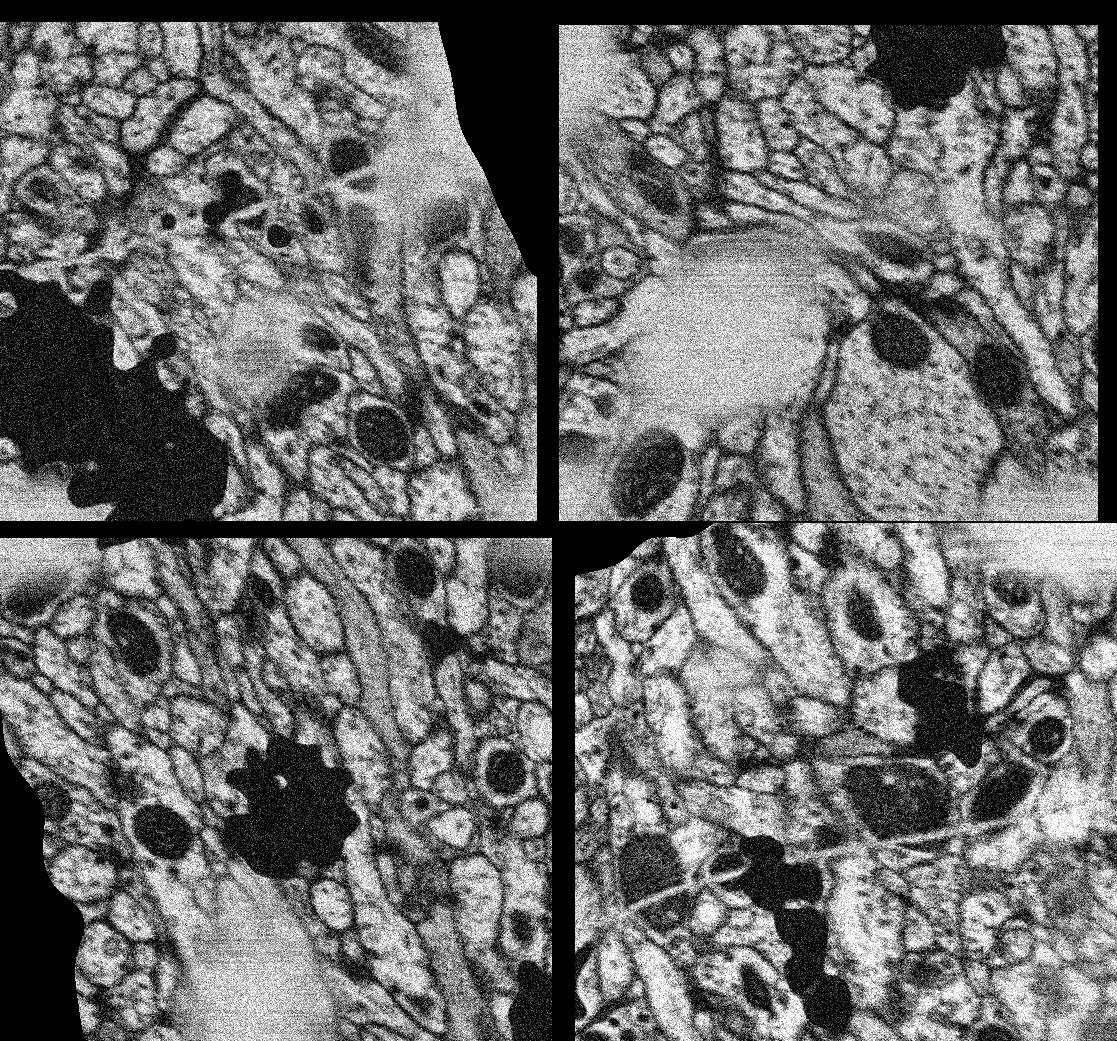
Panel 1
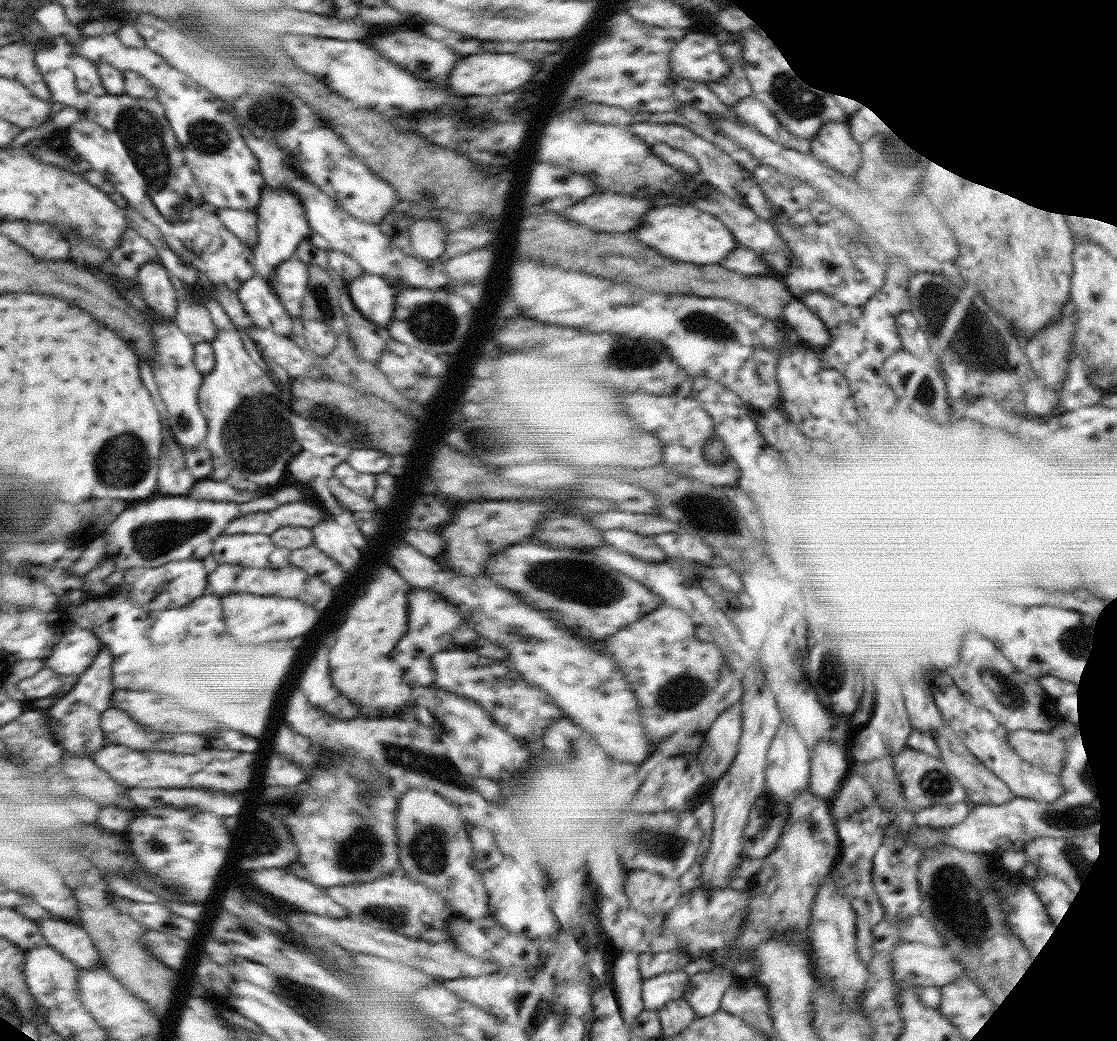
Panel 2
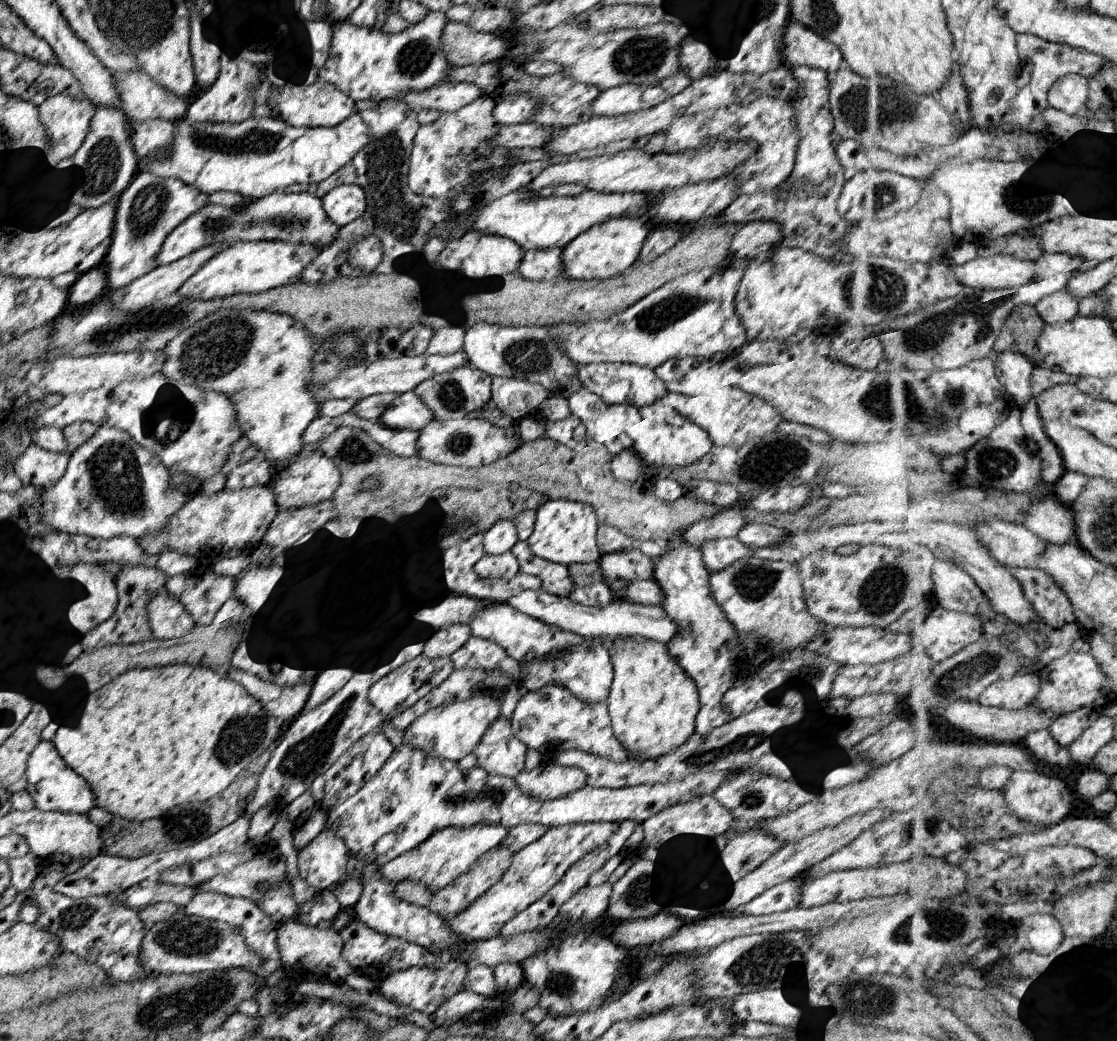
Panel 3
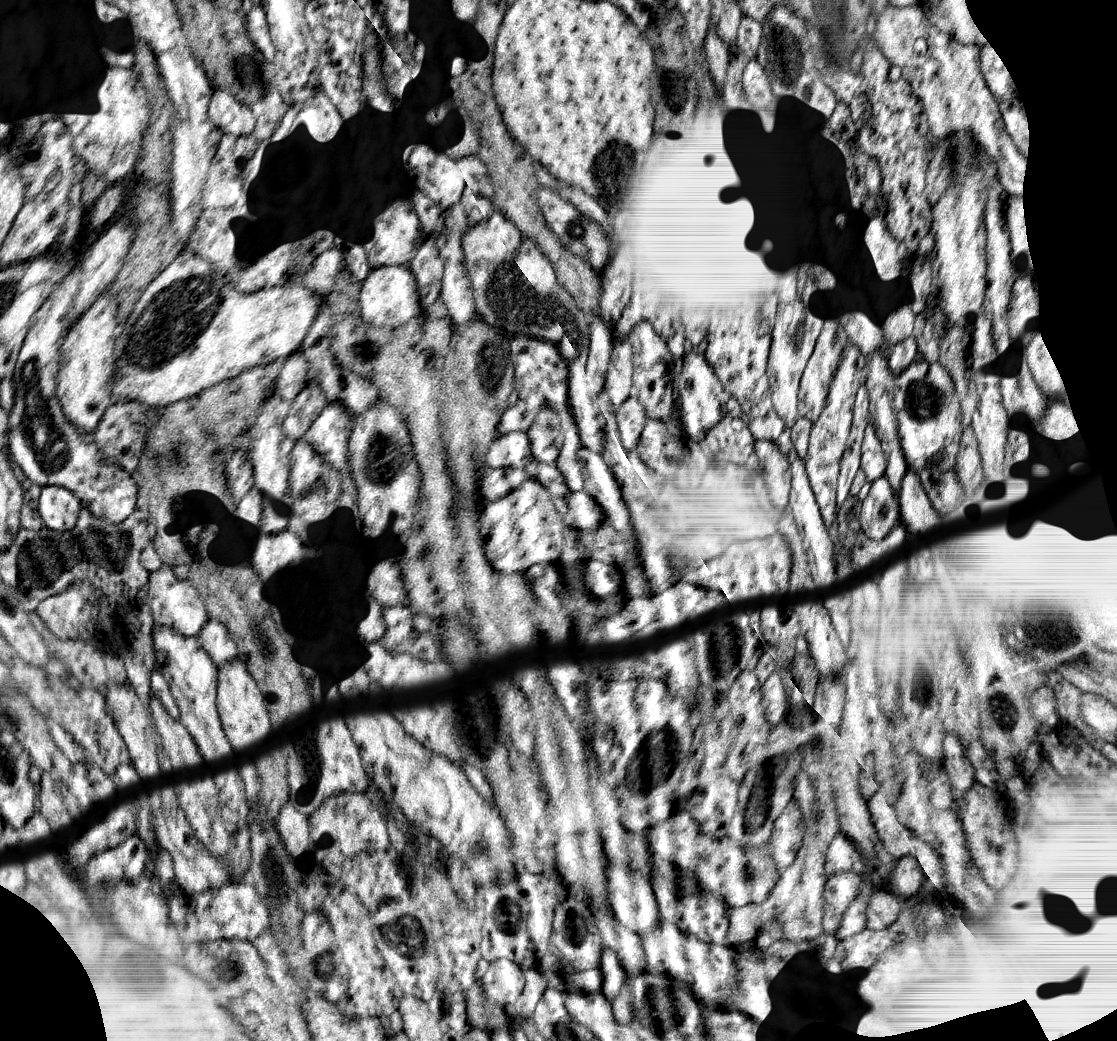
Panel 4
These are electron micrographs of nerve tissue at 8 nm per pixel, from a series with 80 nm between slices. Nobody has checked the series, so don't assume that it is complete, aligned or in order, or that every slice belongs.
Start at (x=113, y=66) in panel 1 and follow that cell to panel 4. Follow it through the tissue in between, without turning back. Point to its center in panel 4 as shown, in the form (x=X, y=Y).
(x=883, y=910)

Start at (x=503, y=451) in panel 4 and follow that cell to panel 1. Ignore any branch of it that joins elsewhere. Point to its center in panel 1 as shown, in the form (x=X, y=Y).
(x=666, y=151)

